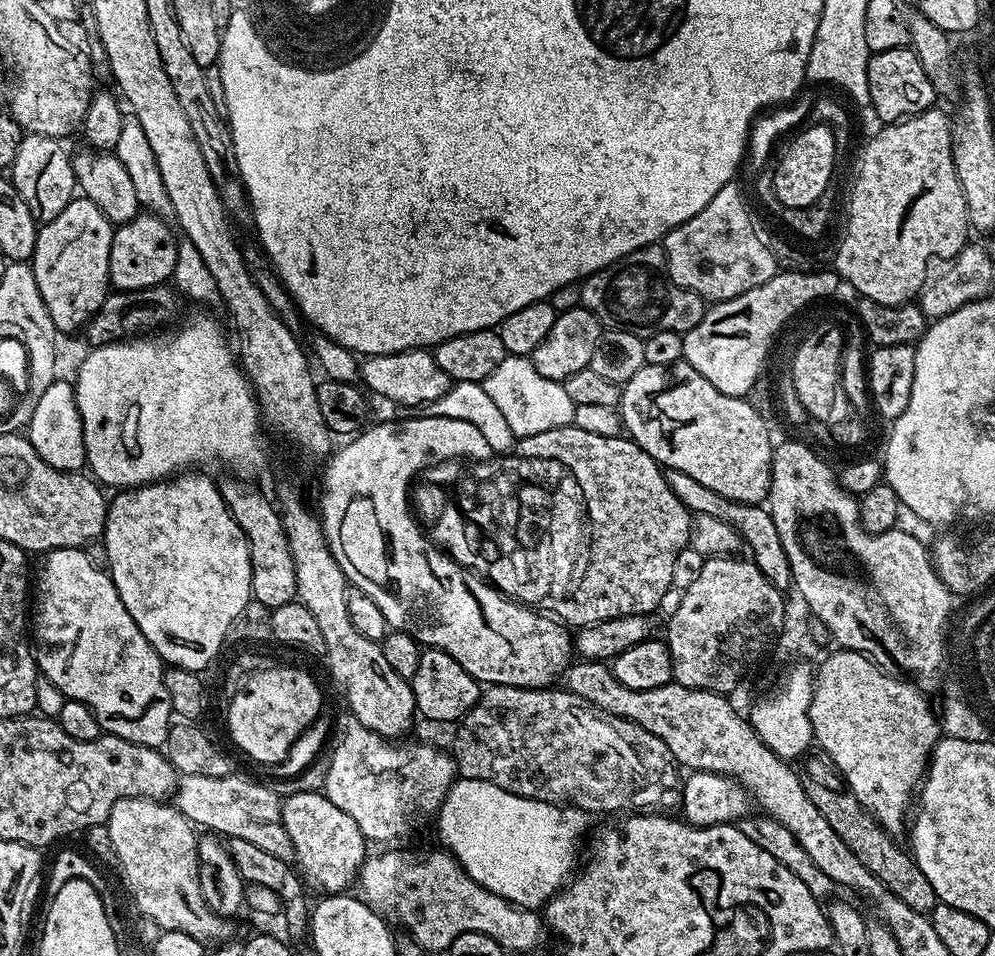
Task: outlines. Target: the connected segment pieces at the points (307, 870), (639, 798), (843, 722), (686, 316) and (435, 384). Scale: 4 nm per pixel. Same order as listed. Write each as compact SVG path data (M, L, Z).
M323 791L303 792L283 797L280 805L282 826L290 834L295 867L309 885L321 888L324 894L340 894L348 883L360 875L366 859L366 841L358 822L350 818L324 796Z
M494 684L485 687L481 691L480 701L465 714L462 721L464 729L460 732L460 753L455 753L454 756L457 773L465 780L490 782L494 786L498 786L510 794L518 794L522 798L541 800L547 804L561 806L571 802L574 808L589 814L595 814L595 812L620 812L623 808L632 808L628 810L648 810L651 809L648 808L651 804L672 804L675 800L677 803L678 797L682 792L681 781L679 779L676 781L678 765L670 754L666 742L662 742L662 738L650 734L650 730L638 726L632 720L617 720L615 716L607 715L585 704L582 698L578 698L570 691L559 690L560 692L555 692L556 690L552 686L547 688L515 688L514 686Z
M836 650L815 669L812 686L812 704L808 713L812 719L812 734L815 743L836 763L838 771L844 775L847 791L878 824L893 834L905 831L904 815L914 804L918 785L928 771L928 761L942 736L942 724L932 713L932 704L907 679L895 680L866 655L847 650Z
M659 243L648 244L634 250L634 254L626 254L601 272L585 278L580 288L581 305L589 308L605 329L626 330L641 338L658 330L674 330L681 334L694 330L706 311L706 301L701 296L672 281L668 259Z
M411 348L405 352L367 357L360 364L360 380L368 386L367 391L389 400L389 405L423 408L424 405L442 398L451 390L454 381L438 366L435 355L422 348Z

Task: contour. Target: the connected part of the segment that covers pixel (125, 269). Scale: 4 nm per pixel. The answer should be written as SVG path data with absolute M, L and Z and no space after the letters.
M141 214L130 222L119 225L113 231L110 246L108 278L111 287L121 292L137 292L143 288L157 287L161 282L167 281L176 265L178 236L173 232L168 229L164 218L156 214Z

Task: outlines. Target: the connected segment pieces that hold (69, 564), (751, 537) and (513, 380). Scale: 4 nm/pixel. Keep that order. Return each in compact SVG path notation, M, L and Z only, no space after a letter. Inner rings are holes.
M56 548L53 552L47 553L41 560L44 561L40 564L40 573L37 576L35 573L34 576L34 603L30 608L30 624L31 627L32 624L36 627L36 636L34 632L34 655L39 675L50 678L50 682L54 682L54 686L58 686L58 690L62 690L65 698L77 700L86 706L90 706L90 710L94 710L94 718L98 718L101 729L107 735L126 738L130 742L141 744L147 748L160 748L166 742L168 729L174 720L170 698L166 694L166 686L164 685L166 665L154 650L154 646L150 646L150 642L146 642L146 634L142 634L142 630L138 630L138 622L134 622L134 618L130 618L130 610L126 610L111 576L108 575L105 569L94 566L94 562L90 562L87 551L79 548Z
M673 468L665 469L664 477L674 494L677 494L678 500L683 505L686 505L691 513L714 516L714 518L718 518L718 520L722 520L730 527L735 528L747 549L749 550L750 548L751 553L749 555L756 568L776 588L784 590L792 584L789 560L786 552L784 552L778 528L776 528L776 524L774 524L772 515L767 507L760 504L736 503L732 499L723 498L720 494L715 493L714 490L710 490L709 487L705 487L700 482L695 481L690 475L683 474L683 472Z
M505 355L497 369L481 385L500 409L517 439L573 425L576 404L566 393L563 383L538 374L529 357Z

